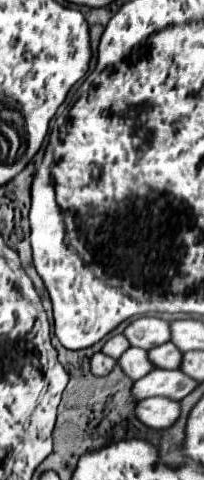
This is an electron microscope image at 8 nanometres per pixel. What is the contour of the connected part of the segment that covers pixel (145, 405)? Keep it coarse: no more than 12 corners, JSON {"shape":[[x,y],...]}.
{"shape":[[145,398],[135,416],[149,428],[169,428],[179,418],[179,402]]}

